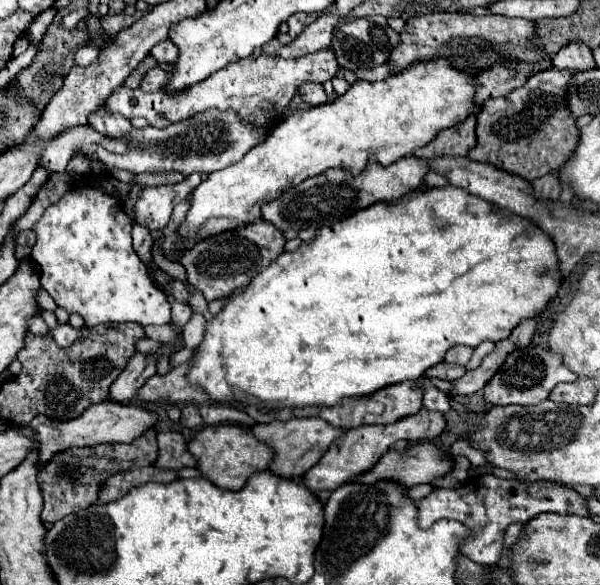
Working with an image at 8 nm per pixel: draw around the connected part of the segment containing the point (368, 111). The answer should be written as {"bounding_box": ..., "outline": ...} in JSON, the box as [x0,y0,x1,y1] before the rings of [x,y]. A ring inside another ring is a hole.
{"bounding_box":[177,59,475,241],"outline":[[[445,59],[437,61],[423,61],[413,63],[409,69],[403,69],[399,75],[393,75],[385,81],[369,83],[369,81],[357,81],[349,87],[349,91],[341,97],[337,97],[333,103],[309,107],[303,111],[293,111],[287,119],[283,119],[275,129],[269,131],[267,139],[259,145],[255,145],[239,163],[233,163],[221,171],[215,171],[207,175],[207,179],[193,189],[191,193],[191,207],[187,211],[185,221],[179,225],[177,235],[183,239],[195,239],[203,241],[215,235],[221,235],[225,231],[235,231],[241,225],[249,225],[261,219],[261,205],[269,203],[275,197],[279,197],[285,189],[303,183],[309,177],[315,177],[329,167],[343,167],[347,157],[347,171],[359,173],[367,167],[369,155],[375,155],[381,165],[391,165],[401,157],[407,157],[413,153],[413,149],[423,147],[431,143],[431,139],[457,123],[463,121],[465,115],[475,113],[473,107],[473,77],[465,71],[453,69]]]}

